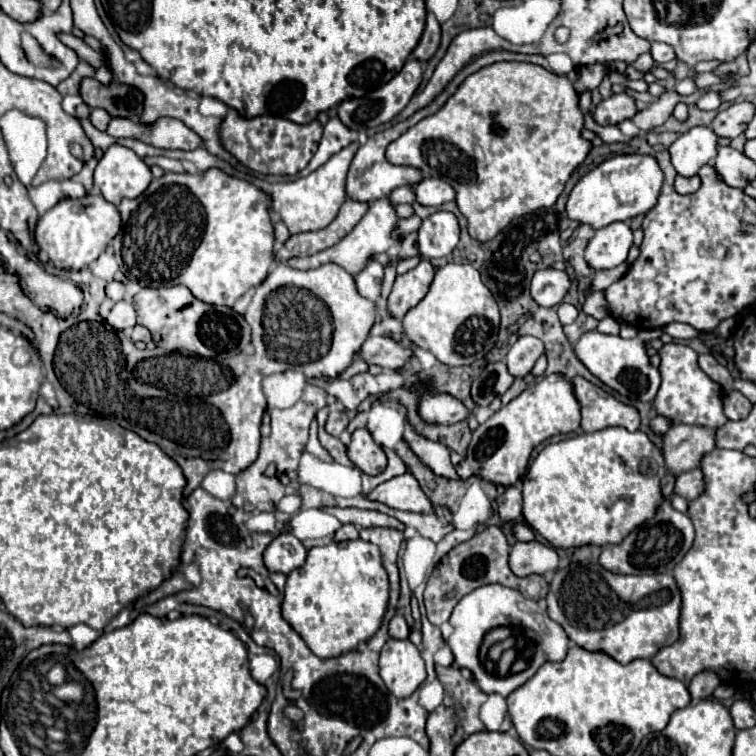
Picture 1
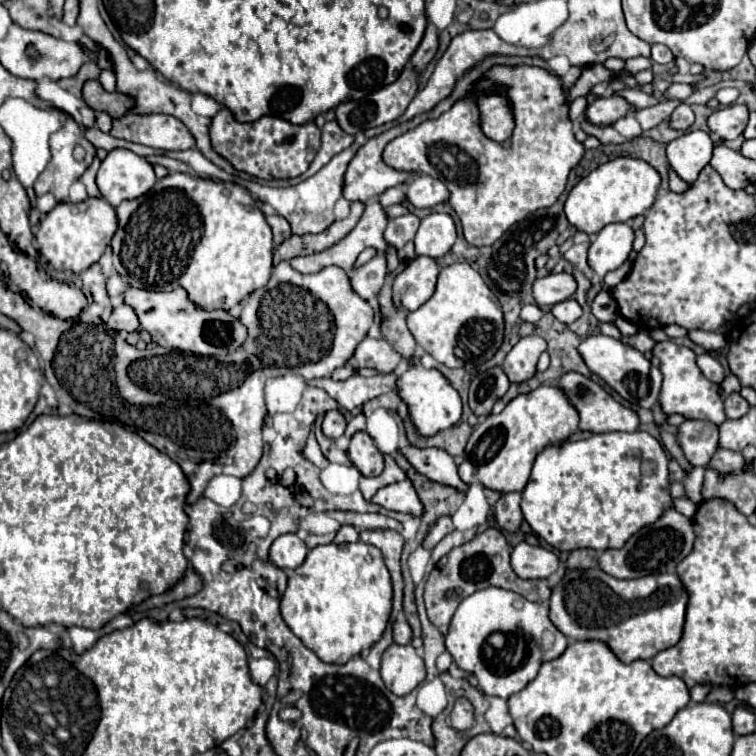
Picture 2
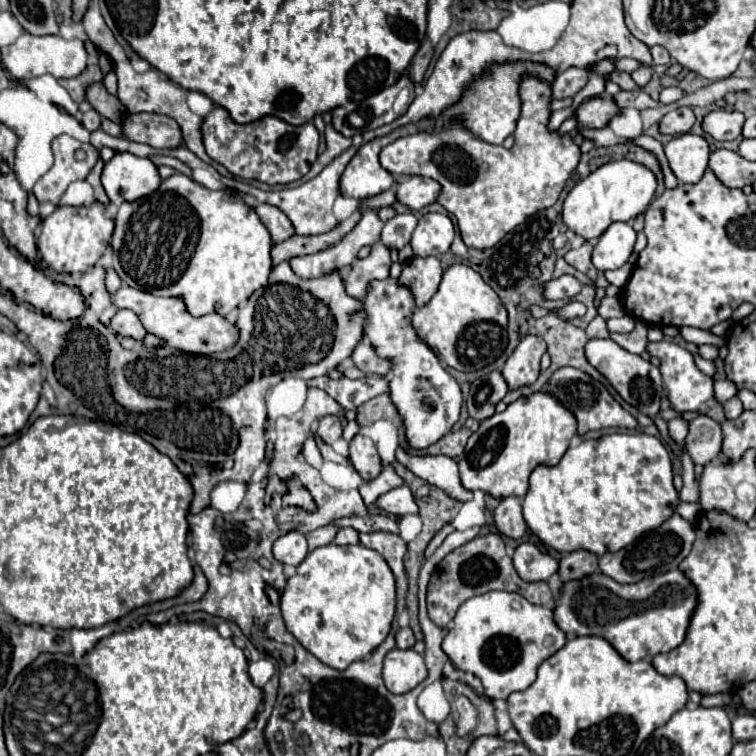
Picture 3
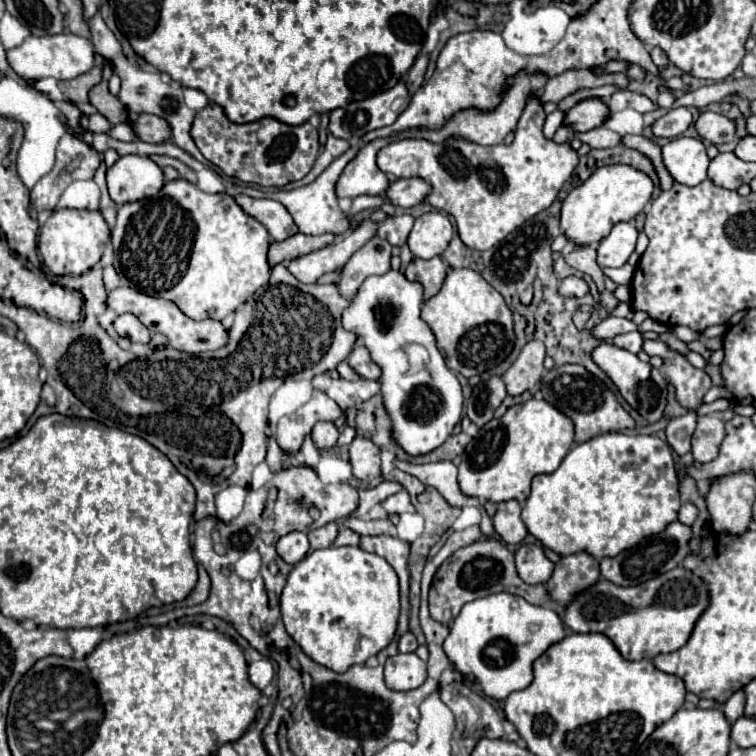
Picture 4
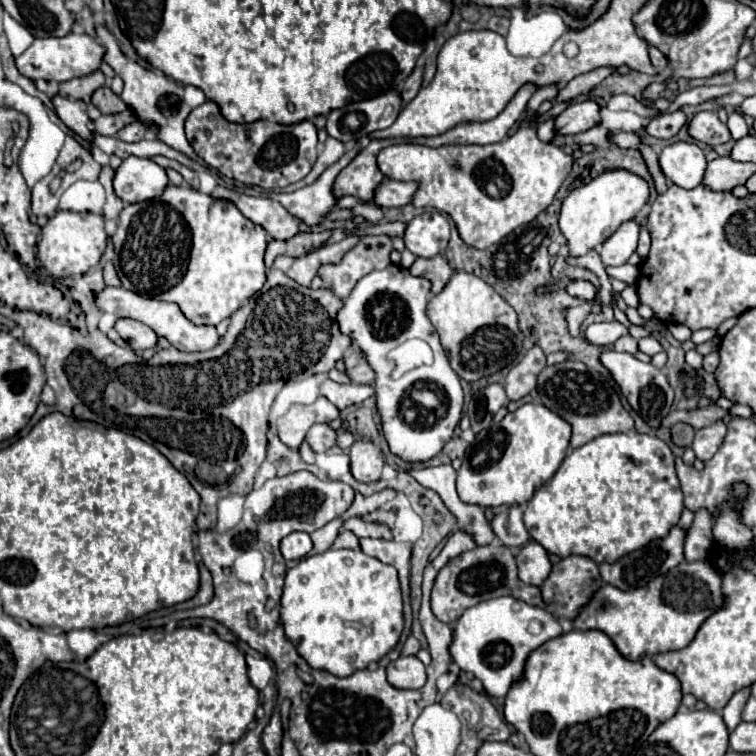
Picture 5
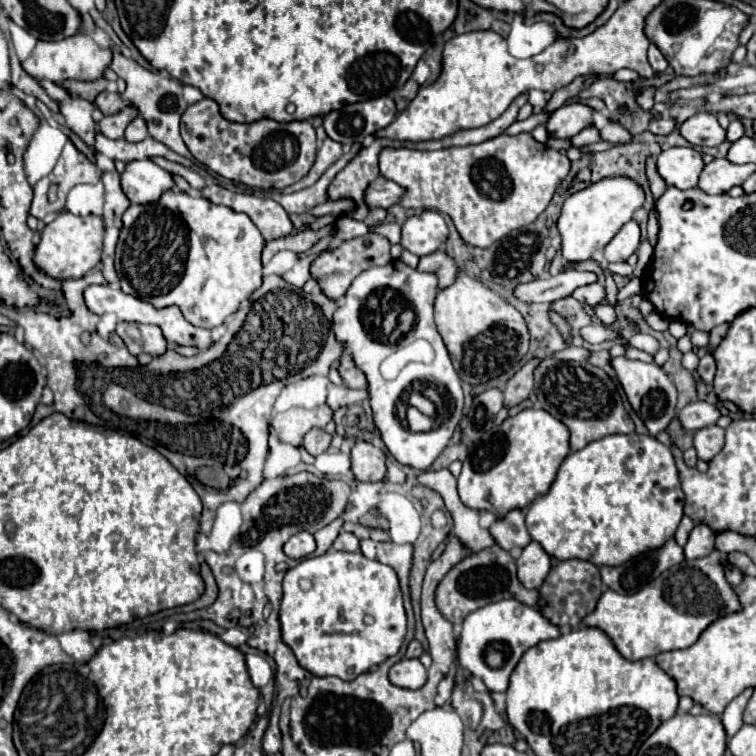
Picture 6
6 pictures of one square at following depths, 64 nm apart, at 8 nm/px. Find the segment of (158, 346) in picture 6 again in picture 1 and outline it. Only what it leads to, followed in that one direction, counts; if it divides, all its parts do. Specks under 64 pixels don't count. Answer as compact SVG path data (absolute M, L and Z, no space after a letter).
M116 302L114 308L108 314L108 324L114 326L116 330L126 330L136 326L136 310L130 302Z

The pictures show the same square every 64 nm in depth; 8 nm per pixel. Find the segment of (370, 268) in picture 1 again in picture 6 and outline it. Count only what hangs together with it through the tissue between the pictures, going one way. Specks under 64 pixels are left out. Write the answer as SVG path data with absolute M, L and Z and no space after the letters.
M370 232L370 234L366 234L366 236L360 236L360 238L352 238L352 240L342 242L340 246L336 246L336 248L330 250L330 252L322 252L322 254L316 258L316 262L312 264L310 272L312 272L312 278L316 278L316 280L320 282L322 292L324 292L326 296L338 300L338 298L342 298L342 296L348 292L352 280L354 280L360 272L364 272L366 268L374 268L374 266L386 266L388 262L392 262L388 238Z

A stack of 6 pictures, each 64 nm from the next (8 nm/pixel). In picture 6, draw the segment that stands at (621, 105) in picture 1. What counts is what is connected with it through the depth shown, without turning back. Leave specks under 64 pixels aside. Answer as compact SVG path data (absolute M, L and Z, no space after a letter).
M568 102L552 112L546 128L554 138L572 138L592 124L594 110L582 102Z

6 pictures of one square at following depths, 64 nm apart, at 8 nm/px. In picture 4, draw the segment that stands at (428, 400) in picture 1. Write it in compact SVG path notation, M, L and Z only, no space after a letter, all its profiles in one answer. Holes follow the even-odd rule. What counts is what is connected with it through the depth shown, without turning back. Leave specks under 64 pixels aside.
M390 270L384 276L366 278L342 316L344 328L358 334L360 342L370 350L372 360L382 368L382 396L394 422L394 438L412 456L438 448L452 434L462 415L460 382L444 364L444 356L436 346L432 330L420 318L422 302L422 286L418 282L408 282L402 272ZM416 386L426 386L438 394L440 404L434 418L410 416L406 412L406 400L412 396Z

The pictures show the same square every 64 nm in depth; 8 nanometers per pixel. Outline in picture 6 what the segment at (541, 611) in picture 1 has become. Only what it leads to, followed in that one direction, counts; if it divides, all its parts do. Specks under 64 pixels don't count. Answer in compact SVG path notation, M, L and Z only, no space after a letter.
M500 600L470 612L462 622L462 632L458 640L458 664L478 676L488 692L506 692L508 678L514 672L522 654L536 646L542 640L558 638L560 628L550 624L538 610L518 602L518 600Z

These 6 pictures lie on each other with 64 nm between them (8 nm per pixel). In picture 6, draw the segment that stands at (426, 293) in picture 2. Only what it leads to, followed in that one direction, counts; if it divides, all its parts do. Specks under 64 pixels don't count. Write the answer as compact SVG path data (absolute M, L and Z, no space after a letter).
M434 252L434 254L420 258L416 270L418 272L434 272L438 276L438 288L440 290L448 288L458 274L456 262L446 252Z

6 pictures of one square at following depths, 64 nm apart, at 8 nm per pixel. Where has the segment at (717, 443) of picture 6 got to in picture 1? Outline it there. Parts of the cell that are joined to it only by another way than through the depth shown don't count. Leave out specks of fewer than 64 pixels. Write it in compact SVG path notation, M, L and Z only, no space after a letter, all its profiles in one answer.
M672 426L662 434L662 456L666 470L674 476L700 466L700 458L714 448L714 430L700 426Z

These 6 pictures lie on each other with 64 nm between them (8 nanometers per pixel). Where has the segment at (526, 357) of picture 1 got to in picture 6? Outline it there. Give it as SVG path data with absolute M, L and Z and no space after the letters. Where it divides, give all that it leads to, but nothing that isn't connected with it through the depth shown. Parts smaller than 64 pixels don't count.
M538 356L530 358L508 382L504 388L504 400L506 400L506 408L520 404L522 400L526 400L534 388L534 368L540 364L542 360Z

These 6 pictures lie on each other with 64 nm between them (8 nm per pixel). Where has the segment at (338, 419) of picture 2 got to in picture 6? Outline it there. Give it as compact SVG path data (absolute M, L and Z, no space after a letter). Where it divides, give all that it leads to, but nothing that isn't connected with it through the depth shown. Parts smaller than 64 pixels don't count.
M312 428L304 436L304 446L312 456L318 456L318 454L326 452L330 448L330 442L332 442L332 436L322 428Z

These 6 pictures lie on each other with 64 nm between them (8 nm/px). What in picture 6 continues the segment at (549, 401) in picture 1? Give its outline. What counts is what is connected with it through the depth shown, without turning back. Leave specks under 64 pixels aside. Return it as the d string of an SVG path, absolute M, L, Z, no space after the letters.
M526 408L520 410L516 416L508 416L500 426L494 426L490 432L482 436L470 450L468 458L462 464L462 472L458 476L458 494L460 500L476 510L488 510L492 514L504 516L506 512L514 508L524 508L530 506L538 496L546 494L550 484L554 482L554 476L562 464L562 460L568 456L570 446L568 446L570 432L568 428L550 416L546 410L536 410L536 408Z

